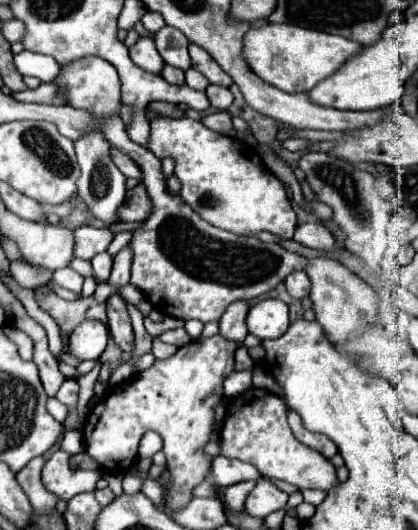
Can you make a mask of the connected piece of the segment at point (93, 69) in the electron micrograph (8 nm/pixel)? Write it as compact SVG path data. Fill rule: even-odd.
M82 58L76 62L70 62L60 68L60 74L56 82L66 92L66 100L74 108L82 108L92 112L96 118L102 116L114 116L120 112L120 78L116 74L116 68L102 58Z

